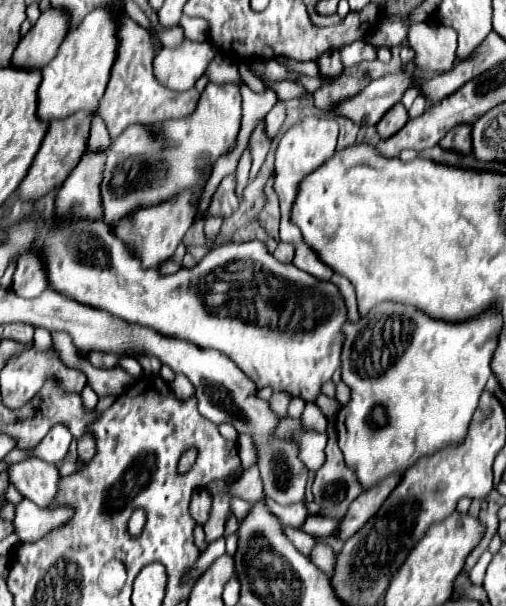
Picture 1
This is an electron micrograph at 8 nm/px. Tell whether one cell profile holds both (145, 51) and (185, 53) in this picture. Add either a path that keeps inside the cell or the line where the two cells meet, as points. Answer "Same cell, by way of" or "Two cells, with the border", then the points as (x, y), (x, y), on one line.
Two cells, with the border (161, 49), (154, 60), (156, 80), (173, 91), (183, 92), (194, 88)

